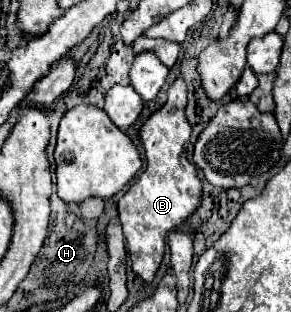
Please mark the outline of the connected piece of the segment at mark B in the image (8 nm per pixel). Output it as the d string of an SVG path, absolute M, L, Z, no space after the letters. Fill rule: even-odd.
M177 78L167 90L165 110L163 111L163 106L155 110L139 130L139 140L145 148L147 166L139 174L137 182L127 188L127 194L119 198L117 204L119 220L123 224L123 234L131 254L133 272L137 272L145 282L153 280L163 260L163 244L167 234L177 230L177 226L199 208L203 196L195 166L187 160L187 156L183 156L191 136L191 124L185 116L185 104L187 86L183 78Z

